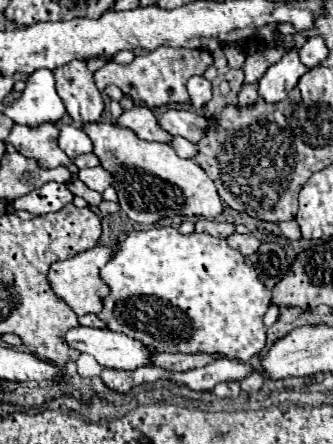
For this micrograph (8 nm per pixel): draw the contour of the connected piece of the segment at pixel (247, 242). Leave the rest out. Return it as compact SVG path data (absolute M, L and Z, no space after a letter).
M232 234L232 236L228 236L226 238L226 242L228 242L228 246L230 248L234 248L234 250L238 250L240 254L244 254L244 256L250 256L250 254L254 254L256 250L258 250L258 246L260 246L260 240L256 238L256 236L252 236L252 234L248 234L248 236L244 236L244 234Z

